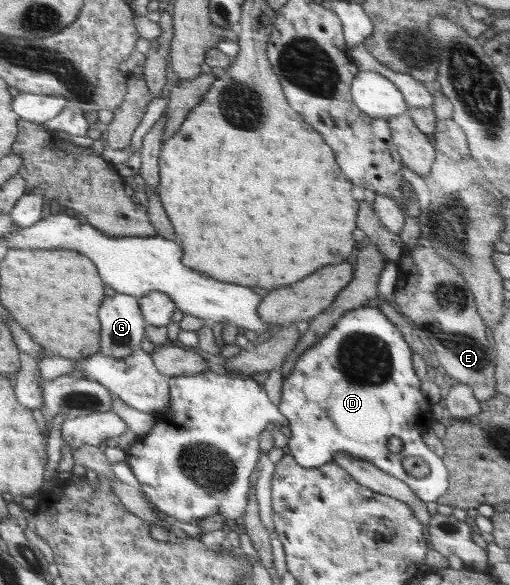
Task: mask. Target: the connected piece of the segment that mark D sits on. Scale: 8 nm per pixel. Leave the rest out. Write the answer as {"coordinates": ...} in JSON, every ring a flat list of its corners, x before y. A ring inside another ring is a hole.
{"coordinates":[[367,305,343,314,336,328,324,337,318,345,312,346,295,362,292,372,282,385,281,402,278,404,284,413,292,436,288,439,288,452,300,466,314,468,326,465,340,453,367,460,383,472,406,483,412,492,424,503,438,501,450,488,450,475,446,464,442,464,424,440,424,426,433,418,430,400,420,390,420,380,412,366,412,350,400,330,386,318,378,307],[390,436,398,436,403,442,400,452,388,456,386,442],[420,456,429,466,430,476,412,478,404,470,404,458]]}

